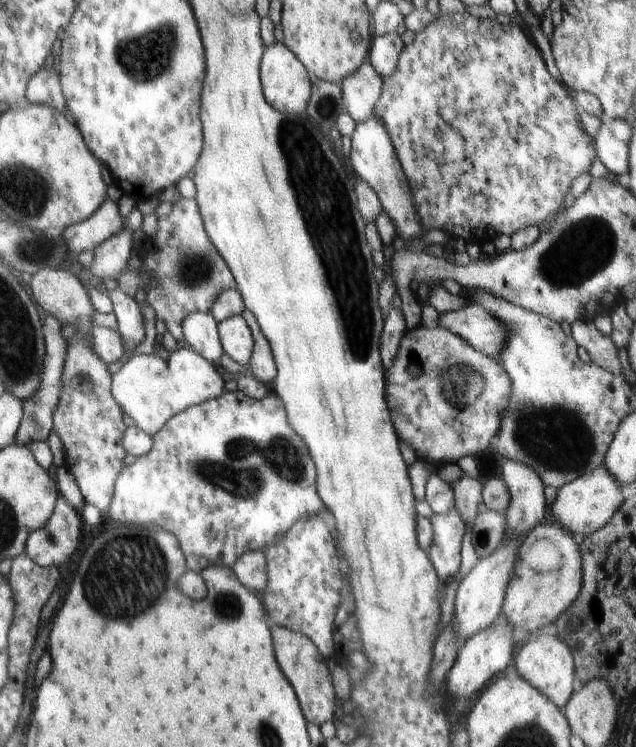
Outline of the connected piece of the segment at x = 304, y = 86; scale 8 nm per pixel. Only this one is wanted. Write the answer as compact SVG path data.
M274 42L271 46L264 46L259 76L263 86L264 98L270 106L274 106L278 112L288 114L306 114L311 98L312 77L298 61L298 58L288 50L284 44Z

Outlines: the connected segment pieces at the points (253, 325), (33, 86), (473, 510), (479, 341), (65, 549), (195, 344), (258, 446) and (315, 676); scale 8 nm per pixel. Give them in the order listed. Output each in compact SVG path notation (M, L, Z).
M244 310L242 315L248 320L248 326L252 330L252 335L255 341L255 346L249 363L250 373L253 374L260 382L272 383L276 376L276 362L270 350L268 340L262 336L262 330L254 318L254 314L250 310Z
M42 66L30 80L25 94L26 103L46 104L60 113L66 113L65 99L58 72Z
M463 473L451 485L454 492L455 510L462 516L464 524L474 522L481 503L481 483L476 478Z
M475 301L460 310L440 313L437 323L486 356L498 358L508 342L506 326Z
M60 494L46 526L28 536L24 554L42 568L62 568L78 546L82 525L80 513Z
M210 312L193 313L184 318L182 334L190 348L207 362L218 362L218 358L224 354L218 335L218 323Z
M239 391L224 392L214 400L206 400L202 404L190 406L190 408L178 412L176 416L168 418L168 422L153 435L152 442L152 450L148 454L136 458L132 465L126 465L124 470L120 470L116 484L114 484L114 498L112 498L112 504L110 504L106 516L110 516L116 522L126 522L126 524L160 526L162 530L174 534L180 542L180 548L182 548L184 558L188 562L188 568L192 572L199 574L201 570L212 565L232 568L238 558L242 557L246 551L264 552L266 546L270 546L282 538L298 520L320 516L320 512L324 510L324 504L316 492L314 462L308 456L308 450L304 448L302 438L298 438L296 432L290 428L290 424L286 420L284 404L278 396L266 396L261 400L254 400L254 398L249 398Z
M271 625L271 632L278 666L280 666L282 674L286 676L286 680L292 684L307 722L317 724L320 727L324 722L338 720L335 714L336 694L325 662L327 658L320 654L314 643L301 632L278 625Z

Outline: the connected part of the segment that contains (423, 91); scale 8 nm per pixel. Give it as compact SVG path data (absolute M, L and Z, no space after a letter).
M472 10L466 12L454 12L454 14L439 13L436 20L424 30L414 34L414 42L405 46L400 52L396 70L382 79L382 95L373 114L382 120L382 126L386 128L398 160L402 166L405 178L410 184L412 192L412 204L416 208L416 214L426 231L442 230L446 234L454 234L456 238L475 245L487 244L497 236L512 237L518 230L524 230L530 226L539 227L542 222L552 223L556 214L565 208L570 201L572 182L584 174L589 173L592 162L596 158L594 138L583 128L580 122L580 109L573 100L570 89L564 88L548 74L544 58L538 50L532 38L517 26L500 24L496 19L485 19L478 16Z

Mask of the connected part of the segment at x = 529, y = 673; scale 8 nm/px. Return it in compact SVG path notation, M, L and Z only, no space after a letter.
M531 636L516 656L516 668L530 686L544 693L561 711L576 690L576 676L571 650L556 636Z

